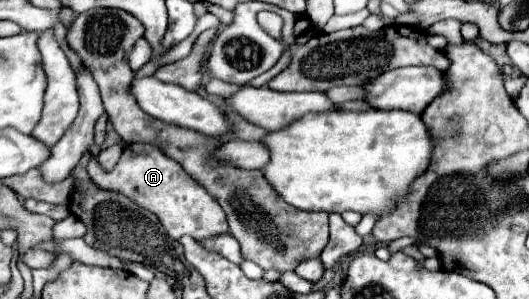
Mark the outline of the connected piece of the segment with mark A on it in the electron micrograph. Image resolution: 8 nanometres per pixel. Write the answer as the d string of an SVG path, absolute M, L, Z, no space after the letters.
M129 144L111 172L105 172L101 164L91 158L87 172L97 186L103 186L105 190L119 190L121 194L127 194L127 198L131 198L135 204L157 214L167 234L175 240L185 234L193 236L195 240L229 234L227 216L219 202L203 186L199 186L199 182L189 178L173 158L165 156L161 148L153 144Z

